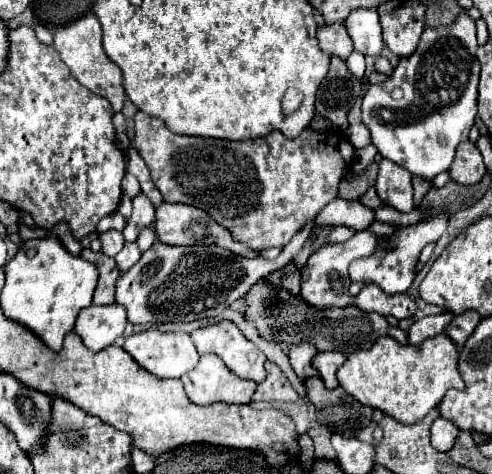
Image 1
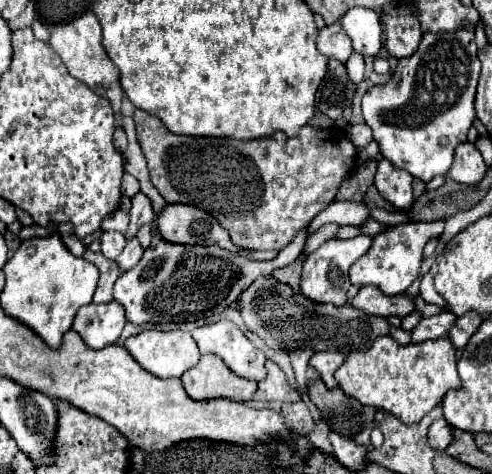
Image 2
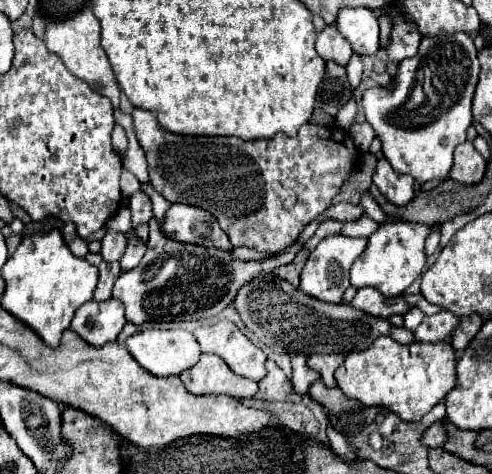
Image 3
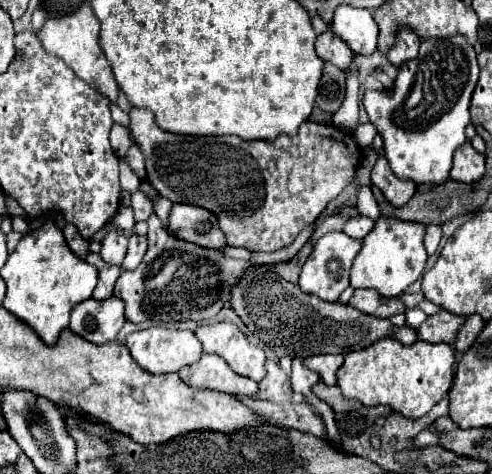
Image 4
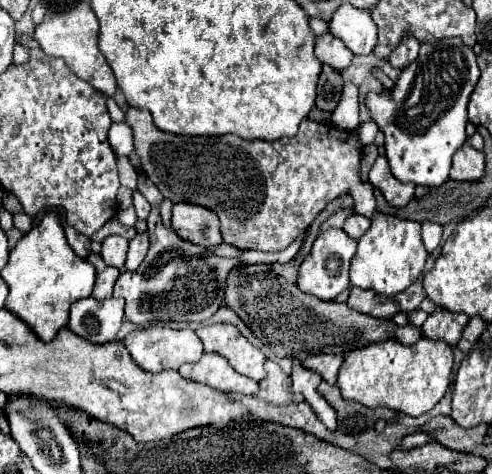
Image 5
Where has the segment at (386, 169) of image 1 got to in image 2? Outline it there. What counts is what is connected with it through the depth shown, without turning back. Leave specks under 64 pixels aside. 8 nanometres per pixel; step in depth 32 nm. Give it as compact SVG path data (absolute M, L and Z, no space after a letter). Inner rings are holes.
M386 158L378 162L378 170L374 176L374 184L384 200L394 204L396 208L408 208L412 204L412 176L404 170L394 168Z

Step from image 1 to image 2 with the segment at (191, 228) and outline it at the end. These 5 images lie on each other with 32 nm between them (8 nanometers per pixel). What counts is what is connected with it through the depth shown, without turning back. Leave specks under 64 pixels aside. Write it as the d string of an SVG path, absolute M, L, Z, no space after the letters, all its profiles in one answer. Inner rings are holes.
M168 204L164 212L156 218L156 224L160 236L168 242L200 246L216 244L230 252L238 252L238 246L232 244L228 232L220 228L218 220L196 206Z

